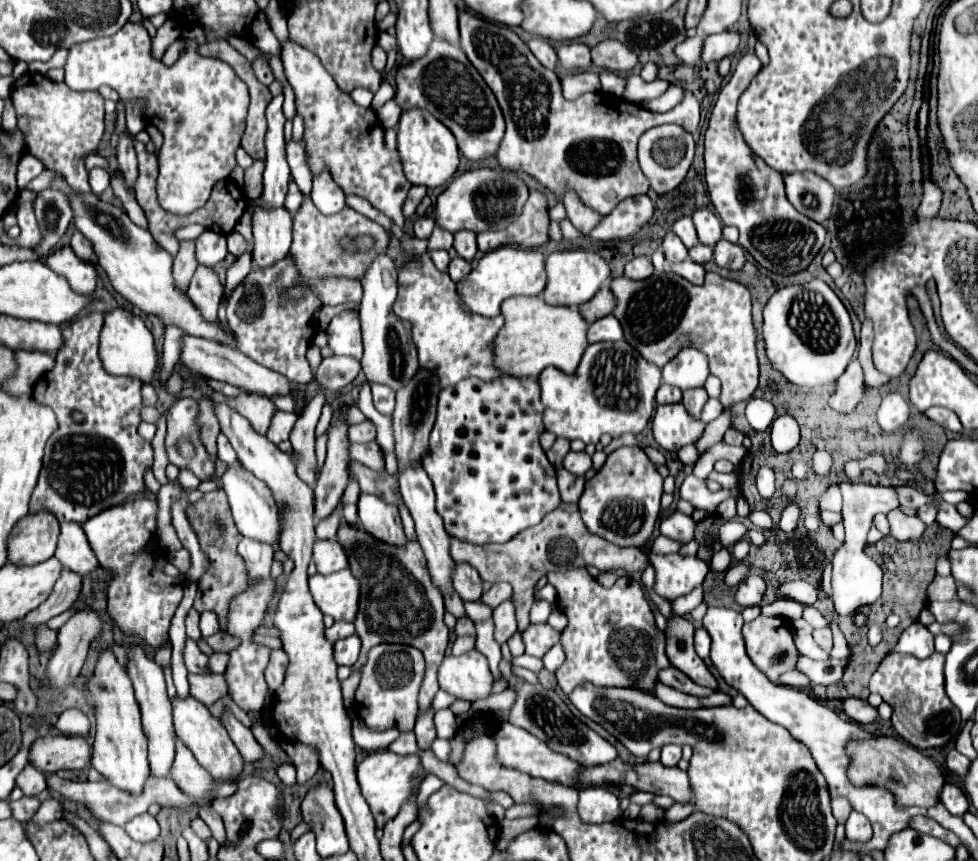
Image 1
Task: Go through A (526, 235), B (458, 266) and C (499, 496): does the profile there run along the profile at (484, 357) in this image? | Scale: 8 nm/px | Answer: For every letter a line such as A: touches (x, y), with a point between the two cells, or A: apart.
A: apart
B: touches (450, 277)
C: touches (471, 377)

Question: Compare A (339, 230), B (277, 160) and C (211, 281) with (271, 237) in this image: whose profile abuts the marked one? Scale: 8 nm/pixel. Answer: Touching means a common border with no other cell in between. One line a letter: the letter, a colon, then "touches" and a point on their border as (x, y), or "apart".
A: touches (291, 233)
B: touches (267, 207)
C: apart

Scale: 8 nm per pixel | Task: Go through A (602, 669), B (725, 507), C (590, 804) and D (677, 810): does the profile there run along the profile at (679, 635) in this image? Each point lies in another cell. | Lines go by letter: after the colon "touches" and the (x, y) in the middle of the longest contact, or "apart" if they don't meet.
A: touches (665, 648)
B: apart
C: apart
D: apart

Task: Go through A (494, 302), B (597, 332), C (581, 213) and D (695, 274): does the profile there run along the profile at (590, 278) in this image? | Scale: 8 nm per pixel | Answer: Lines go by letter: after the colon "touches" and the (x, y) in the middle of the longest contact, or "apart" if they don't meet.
A: touches (545, 274)
B: apart
C: apart
D: apart

